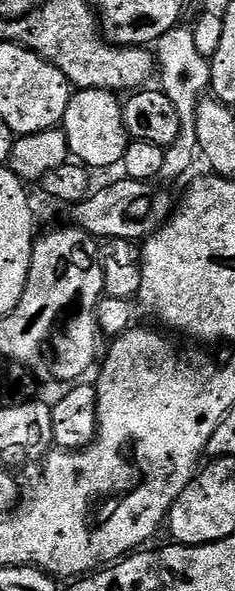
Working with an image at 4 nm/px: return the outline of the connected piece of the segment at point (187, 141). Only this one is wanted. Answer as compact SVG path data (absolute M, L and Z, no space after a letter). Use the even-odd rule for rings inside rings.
M176 27L165 31L159 40L154 42L153 49L157 54L157 81L163 94L174 101L177 107L177 119L181 119L181 131L174 145L169 146L165 155L165 167L161 167L161 178L164 182L175 181L191 169L199 153L197 127L195 126L195 108L208 96L211 87L211 62L208 57L197 51L193 40L193 28ZM160 81L160 82L159 82Z

